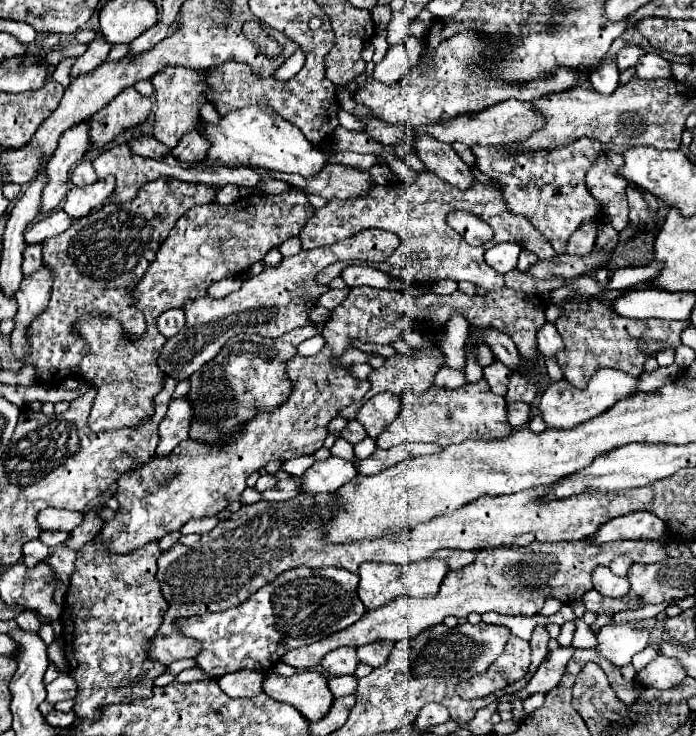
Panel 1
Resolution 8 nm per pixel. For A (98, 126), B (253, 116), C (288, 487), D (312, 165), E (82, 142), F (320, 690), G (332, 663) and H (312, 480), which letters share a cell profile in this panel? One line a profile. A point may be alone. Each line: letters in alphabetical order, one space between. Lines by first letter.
A
B D
C
E
F
G
H

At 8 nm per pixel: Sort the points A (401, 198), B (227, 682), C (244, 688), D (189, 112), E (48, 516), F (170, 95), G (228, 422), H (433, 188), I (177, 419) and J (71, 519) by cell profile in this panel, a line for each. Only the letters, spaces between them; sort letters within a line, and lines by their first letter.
A H
B C
D F
E J
G
I

